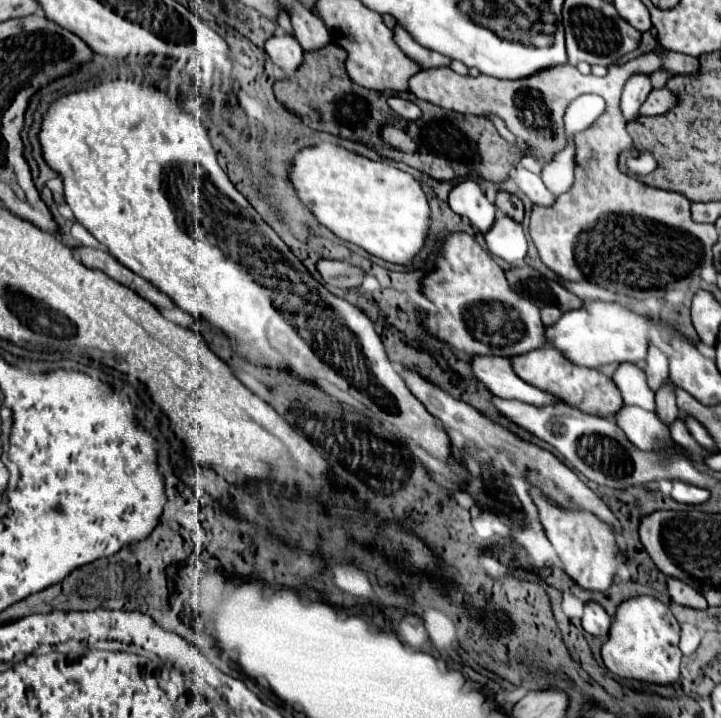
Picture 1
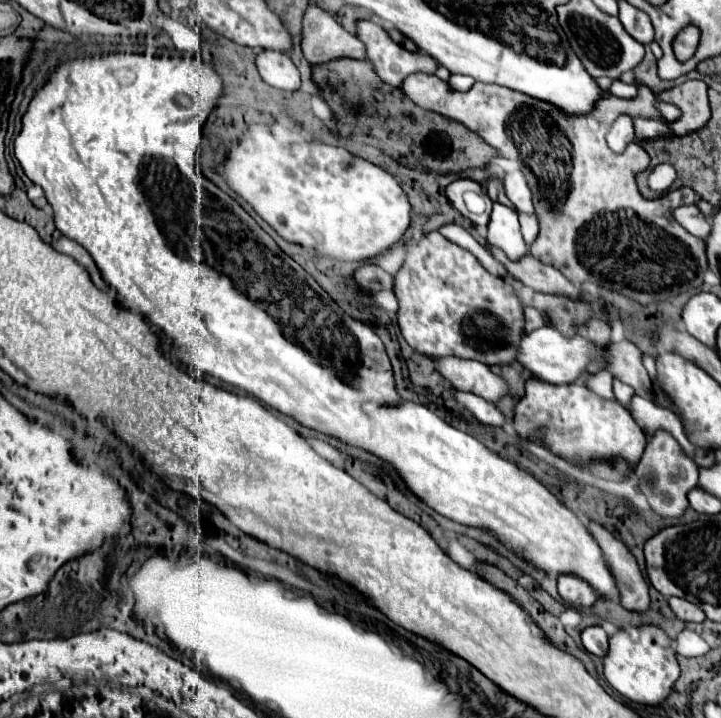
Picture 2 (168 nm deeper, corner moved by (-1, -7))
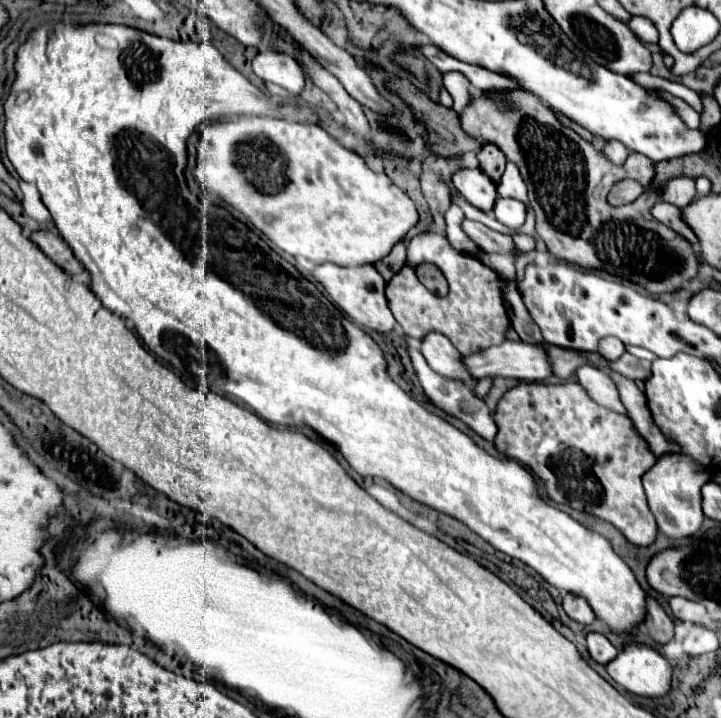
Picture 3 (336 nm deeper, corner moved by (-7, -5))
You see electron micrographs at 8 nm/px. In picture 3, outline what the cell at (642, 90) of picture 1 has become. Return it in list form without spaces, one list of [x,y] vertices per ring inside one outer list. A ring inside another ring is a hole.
[[[613,139],[613,141],[607,141],[607,145],[603,147],[603,151],[605,151],[605,155],[615,163],[615,165],[621,165],[621,163],[625,163],[625,159],[629,157],[629,149],[623,145],[623,143],[619,143],[617,139]]]

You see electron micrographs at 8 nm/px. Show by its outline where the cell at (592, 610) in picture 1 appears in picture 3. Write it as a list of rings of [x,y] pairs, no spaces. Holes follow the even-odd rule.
[[[589,633],[587,635],[587,647],[589,647],[589,655],[597,661],[597,663],[609,663],[611,659],[617,657],[617,649],[613,647],[613,643],[601,635],[601,633]]]

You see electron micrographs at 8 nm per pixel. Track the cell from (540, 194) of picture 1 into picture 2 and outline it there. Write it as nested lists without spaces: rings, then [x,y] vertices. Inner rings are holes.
[[[513,171],[513,173],[507,173],[505,179],[503,179],[503,185],[505,185],[505,193],[509,197],[509,201],[515,205],[515,209],[519,213],[527,213],[531,215],[535,209],[533,209],[533,201],[531,201],[531,191],[529,191],[529,185],[523,177],[521,171]]]

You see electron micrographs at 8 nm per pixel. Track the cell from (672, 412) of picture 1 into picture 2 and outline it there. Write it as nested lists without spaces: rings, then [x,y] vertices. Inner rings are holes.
[[[657,431],[655,437],[647,443],[645,453],[635,467],[635,477],[637,477],[637,487],[645,495],[653,513],[657,513],[663,519],[677,519],[689,507],[687,493],[697,487],[699,465],[691,457],[687,457],[687,453],[667,431]]]

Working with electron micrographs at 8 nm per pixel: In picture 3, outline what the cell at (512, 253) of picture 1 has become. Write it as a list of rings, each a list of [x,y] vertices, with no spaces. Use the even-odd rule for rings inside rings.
[[[499,197],[497,203],[495,203],[493,213],[495,213],[499,223],[503,223],[505,227],[509,227],[515,233],[525,223],[525,207],[517,199],[503,199],[503,197]]]

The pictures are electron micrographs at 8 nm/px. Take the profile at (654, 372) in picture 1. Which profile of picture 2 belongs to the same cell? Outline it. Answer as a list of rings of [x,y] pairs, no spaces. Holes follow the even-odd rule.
[[[623,339],[619,343],[611,343],[611,347],[609,347],[609,359],[611,359],[609,361],[609,369],[603,369],[603,371],[609,371],[615,379],[631,385],[639,397],[655,401],[655,393],[653,393],[653,387],[651,387],[651,377],[647,375],[643,363],[641,363],[641,351],[635,345],[629,345],[627,339]]]

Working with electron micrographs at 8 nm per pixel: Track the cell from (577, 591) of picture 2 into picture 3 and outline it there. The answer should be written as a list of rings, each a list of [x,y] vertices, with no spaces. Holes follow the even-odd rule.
[[[567,593],[563,597],[563,609],[571,619],[575,619],[583,625],[589,625],[595,619],[595,613],[591,611],[591,605],[587,603],[587,599],[579,597],[575,593]]]

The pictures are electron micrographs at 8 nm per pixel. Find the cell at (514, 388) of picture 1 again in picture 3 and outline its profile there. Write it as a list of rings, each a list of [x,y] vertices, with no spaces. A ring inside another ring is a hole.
[[[431,333],[421,341],[421,353],[427,359],[429,367],[447,379],[463,381],[469,387],[477,385],[477,379],[469,373],[467,365],[463,363],[461,353],[451,345],[445,335]]]

